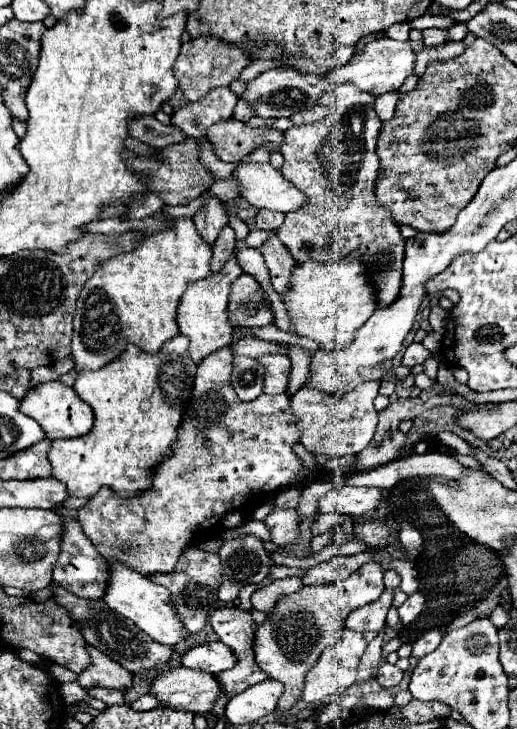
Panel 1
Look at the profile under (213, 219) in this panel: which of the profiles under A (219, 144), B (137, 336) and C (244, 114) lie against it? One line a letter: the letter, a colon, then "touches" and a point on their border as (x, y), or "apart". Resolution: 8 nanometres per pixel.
A: apart
B: touches (199, 232)
C: apart

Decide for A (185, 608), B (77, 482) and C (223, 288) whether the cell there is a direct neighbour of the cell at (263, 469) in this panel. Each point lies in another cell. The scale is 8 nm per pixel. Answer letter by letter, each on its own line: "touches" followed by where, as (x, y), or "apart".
A: touches (161, 572)
B: touches (163, 458)
C: touches (212, 353)

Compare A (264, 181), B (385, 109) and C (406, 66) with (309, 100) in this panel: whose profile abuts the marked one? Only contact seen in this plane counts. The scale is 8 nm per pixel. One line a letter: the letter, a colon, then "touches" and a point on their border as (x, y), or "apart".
A: apart
B: apart
C: touches (325, 83)

